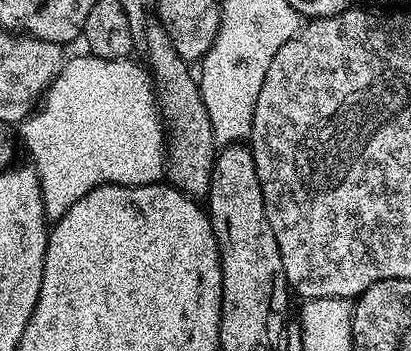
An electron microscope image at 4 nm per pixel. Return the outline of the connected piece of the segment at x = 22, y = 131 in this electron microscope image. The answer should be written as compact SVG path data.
M82 53L76 59L68 58L57 77L35 110L18 124L17 135L31 154L30 162L39 174L43 204L48 220L65 217L85 193L106 183L126 187L158 183L167 169L167 137L163 117L159 113L159 100L155 97L155 84L142 66L126 59L102 59Z

